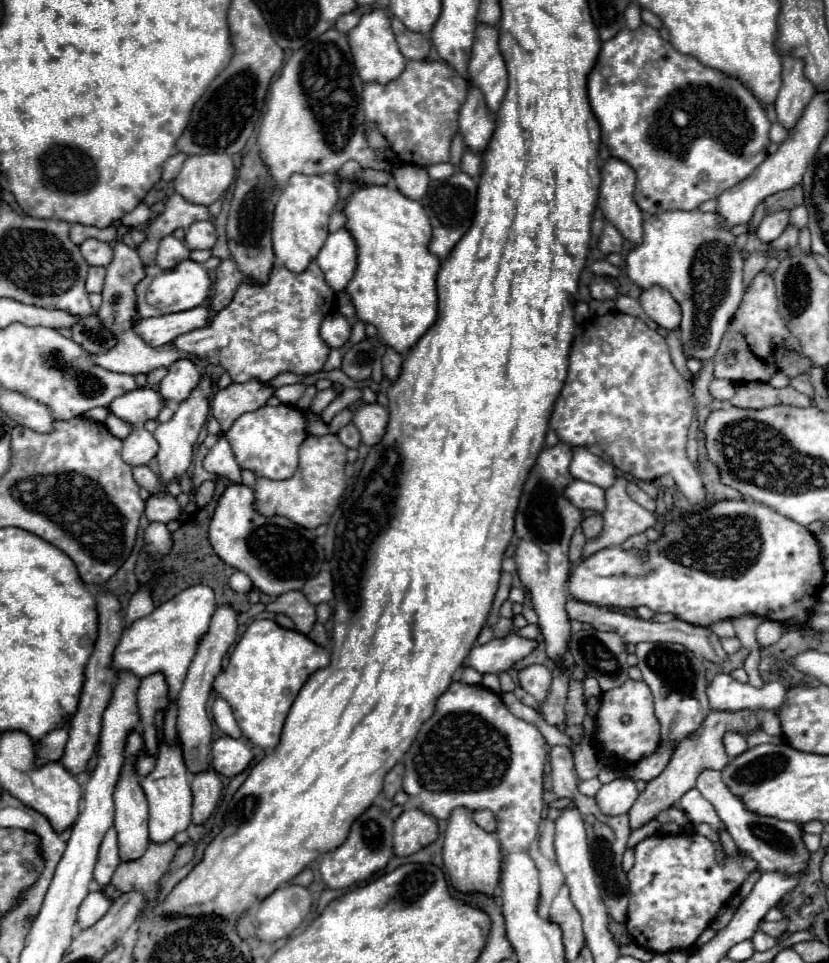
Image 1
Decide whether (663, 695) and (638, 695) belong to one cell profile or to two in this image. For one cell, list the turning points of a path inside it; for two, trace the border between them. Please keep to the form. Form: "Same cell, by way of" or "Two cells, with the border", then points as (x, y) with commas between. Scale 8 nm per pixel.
Two cells, with the border (630, 765), (653, 754), (660, 743), (660, 724), (658, 724), (654, 714), (652, 691), (646, 682), (641, 681)

